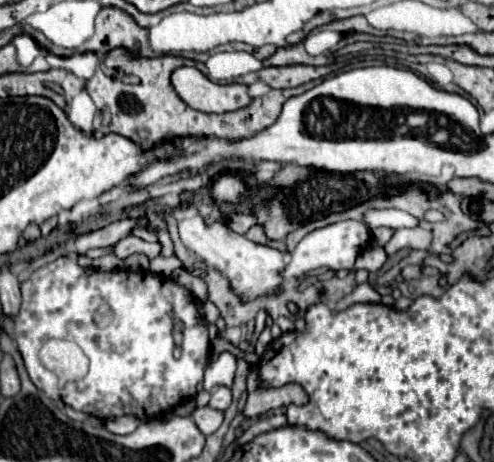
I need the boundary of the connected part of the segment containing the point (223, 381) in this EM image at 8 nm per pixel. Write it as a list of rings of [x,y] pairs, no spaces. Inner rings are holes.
[[[222,353],[216,361],[212,361],[206,367],[204,389],[210,391],[212,387],[218,387],[218,385],[230,387],[234,381],[234,373],[236,373],[236,357],[232,353]]]

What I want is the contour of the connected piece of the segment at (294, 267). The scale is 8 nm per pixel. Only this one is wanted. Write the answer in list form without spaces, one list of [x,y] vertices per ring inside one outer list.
[[[348,219],[348,221],[338,221],[338,223],[332,223],[332,225],[326,225],[322,229],[316,229],[312,233],[308,233],[298,243],[298,247],[290,253],[288,265],[282,271],[282,275],[286,279],[300,277],[300,275],[304,275],[304,273],[308,273],[312,269],[318,269],[318,267],[328,267],[328,269],[334,269],[334,271],[352,269],[358,253],[368,249],[370,243],[372,243],[370,229],[364,223],[360,223],[360,221],[350,221]]]

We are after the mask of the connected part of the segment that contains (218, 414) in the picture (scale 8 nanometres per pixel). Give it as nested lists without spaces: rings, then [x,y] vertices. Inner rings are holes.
[[[198,407],[192,413],[192,419],[204,435],[212,435],[222,425],[224,411],[214,411],[212,407]]]

